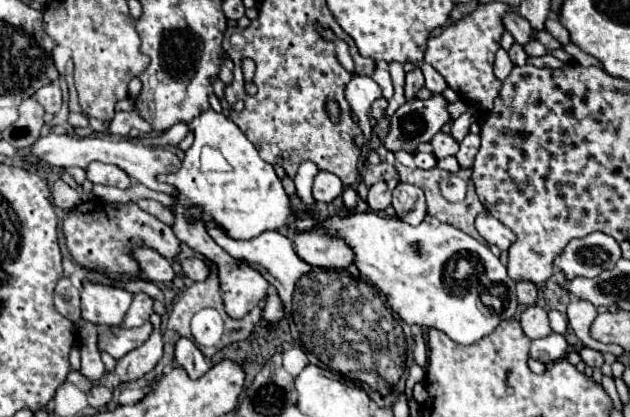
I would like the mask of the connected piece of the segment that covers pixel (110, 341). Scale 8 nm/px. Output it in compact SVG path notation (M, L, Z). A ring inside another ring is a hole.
M145 322L141 328L123 330L123 328L105 328L99 336L99 350L107 350L115 360L123 358L133 348L141 346L153 332L151 322Z

